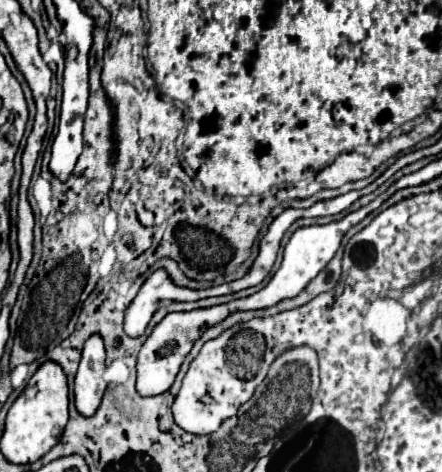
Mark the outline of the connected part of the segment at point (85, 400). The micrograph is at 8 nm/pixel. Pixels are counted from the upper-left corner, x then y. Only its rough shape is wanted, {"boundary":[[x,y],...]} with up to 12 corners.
{"boundary":[[104,341],[84,343],[74,381],[76,409],[94,415],[106,389]]}

